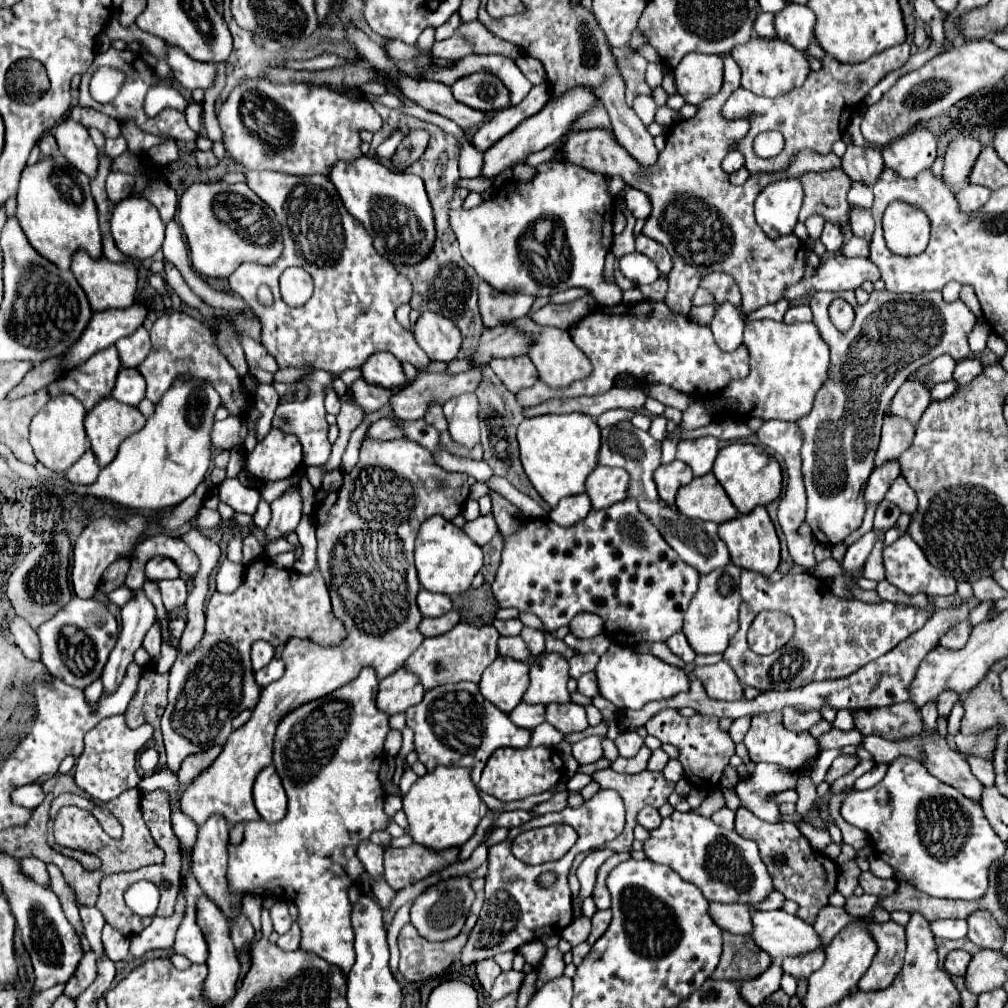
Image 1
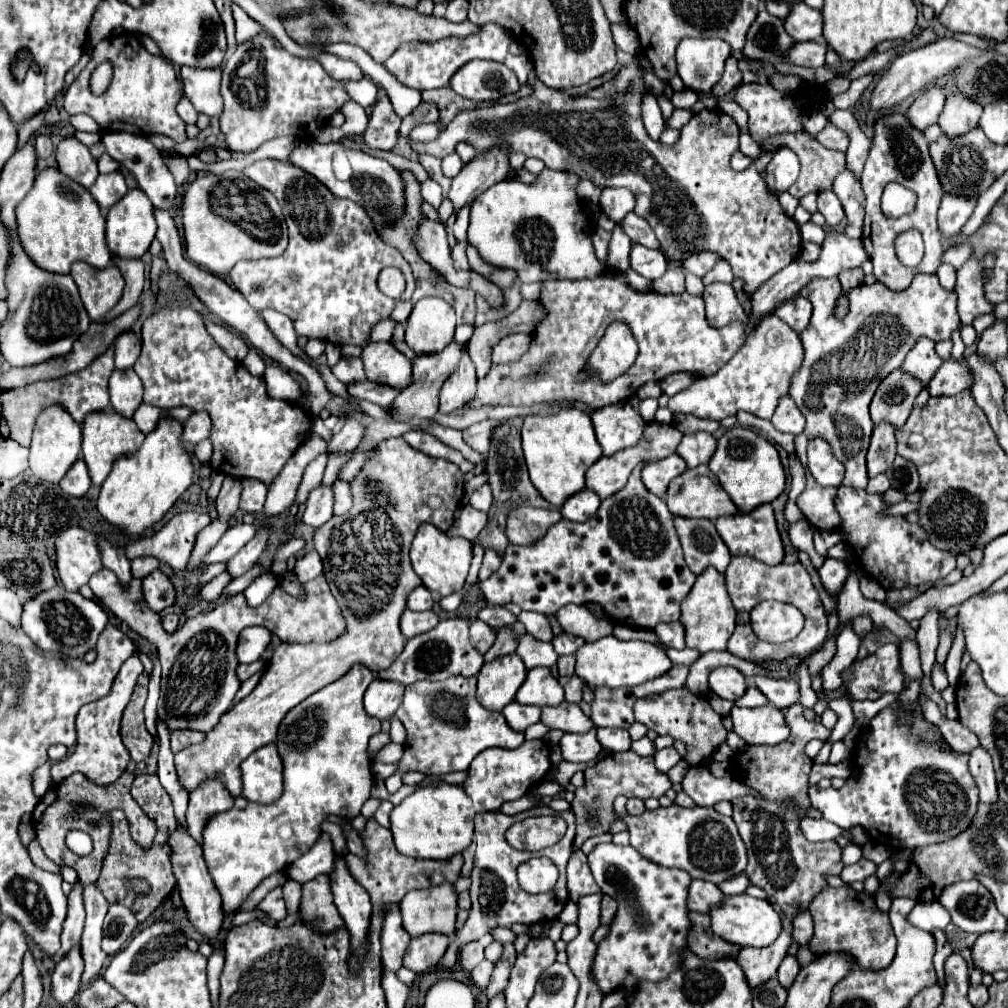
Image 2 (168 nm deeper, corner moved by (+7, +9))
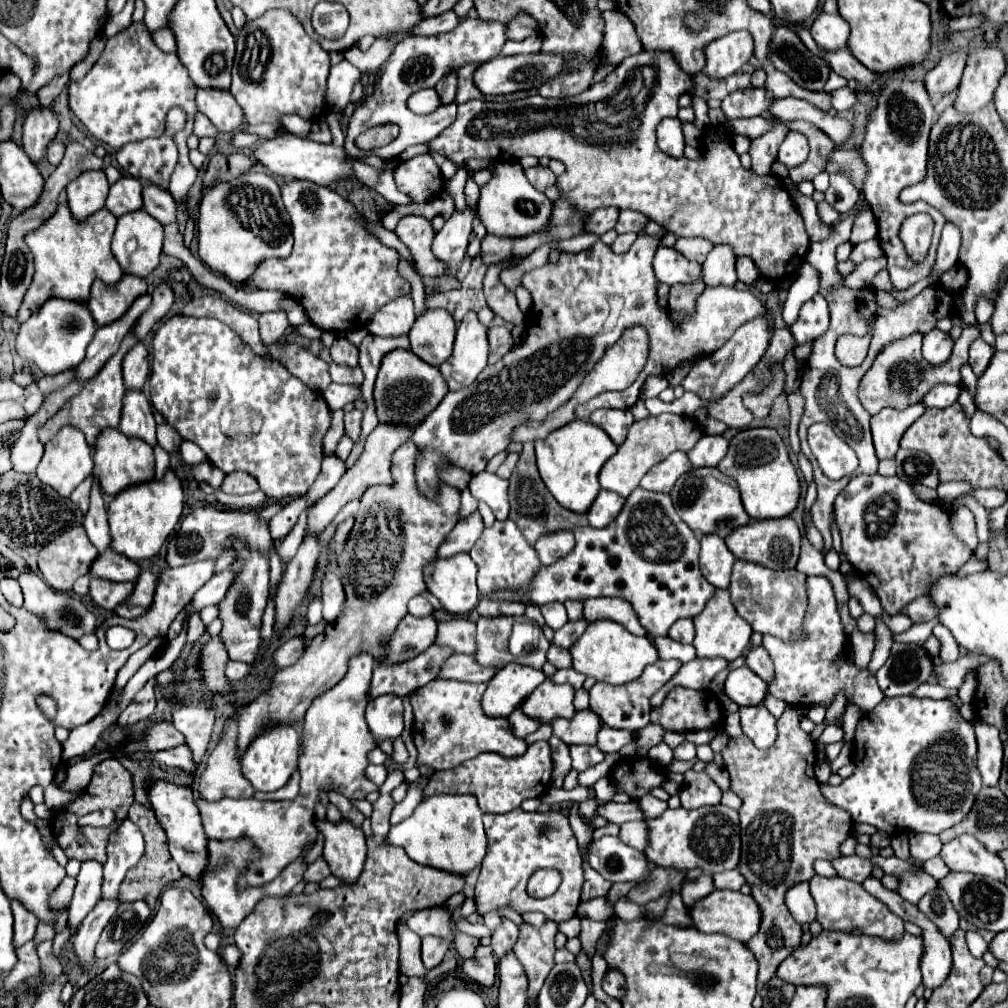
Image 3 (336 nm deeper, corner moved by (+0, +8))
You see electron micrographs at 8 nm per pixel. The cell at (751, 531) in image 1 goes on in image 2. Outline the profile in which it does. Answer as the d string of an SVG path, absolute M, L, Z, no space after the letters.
M771 504L759 506L757 510L753 510L751 514L735 514L735 516L725 516L725 518L717 518L715 522L719 536L723 538L723 542L727 544L727 548L731 550L733 556L753 556L765 564L781 564L785 558L785 550L783 550L783 542L777 530L777 522L775 522L775 514Z

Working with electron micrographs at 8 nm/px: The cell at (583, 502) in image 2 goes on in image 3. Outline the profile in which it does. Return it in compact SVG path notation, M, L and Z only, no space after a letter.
M600 491L596 501L592 503L592 507L588 509L586 517L588 517L588 523L592 527L606 527L608 523L612 523L616 519L616 515L620 513L624 505L624 499L612 491Z

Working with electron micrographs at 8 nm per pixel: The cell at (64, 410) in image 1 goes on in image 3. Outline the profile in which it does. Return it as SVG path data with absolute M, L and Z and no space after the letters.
M62 427L58 435L54 435L44 445L44 457L36 469L36 475L42 483L54 487L62 497L68 497L74 491L74 487L92 473L92 467L92 447L84 439L84 433L80 433L80 429L76 427Z

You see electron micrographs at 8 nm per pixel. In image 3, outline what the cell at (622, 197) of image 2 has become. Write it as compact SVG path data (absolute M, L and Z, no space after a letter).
M616 207L596 209L596 211L592 213L592 219L588 221L586 229L588 229L588 231L592 231L592 233L596 233L596 235L602 235L602 233L606 233L606 231L614 229L616 219L618 219L618 213L620 213L620 211L618 211Z

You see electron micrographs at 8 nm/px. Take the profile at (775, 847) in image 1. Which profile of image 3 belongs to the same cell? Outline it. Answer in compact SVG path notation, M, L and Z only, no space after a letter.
M786 707L782 717L778 719L778 739L768 749L758 749L746 735L740 735L736 739L730 739L730 745L722 751L724 765L730 773L730 789L742 799L740 807L740 825L742 825L742 855L738 871L746 877L748 885L752 887L752 897L762 909L762 925L760 931L748 941L748 949L754 953L760 971L758 971L758 983L764 985L776 975L776 967L800 945L802 929L790 915L784 895L790 887L794 887L800 881L810 881L814 871L816 859L838 859L842 857L840 845L846 837L850 837L852 831L852 819L844 813L844 809L832 807L824 801L820 795L820 783L814 777L816 767L816 745L808 733L800 729L800 721L804 719L804 711L798 707Z

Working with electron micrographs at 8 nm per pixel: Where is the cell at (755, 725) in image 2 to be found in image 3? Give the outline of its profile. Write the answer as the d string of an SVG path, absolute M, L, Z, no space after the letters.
M740 707L740 723L744 735L752 739L752 743L760 749L772 747L772 741L776 741L778 729L776 729L776 717L768 713L768 709L762 707Z

